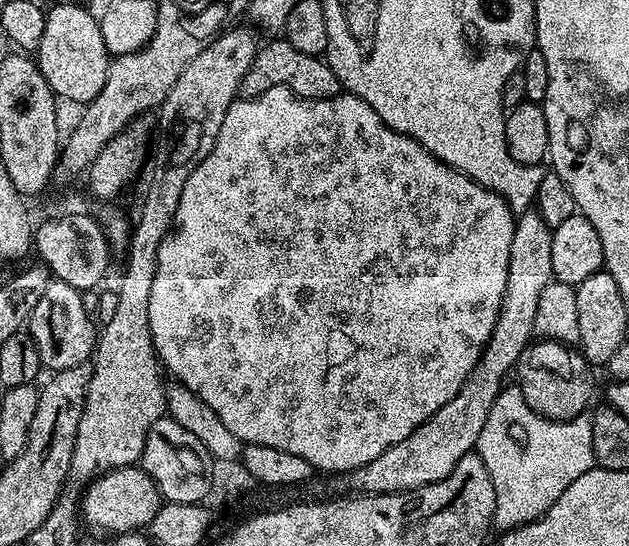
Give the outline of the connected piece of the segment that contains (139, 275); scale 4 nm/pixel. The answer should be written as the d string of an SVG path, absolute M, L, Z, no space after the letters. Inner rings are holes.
M251 28L231 29L224 31L229 33L213 36L204 49L186 63L178 75L178 83L170 87L158 110L160 138L157 141L155 138L146 165L144 202L130 229L128 258L124 261L124 274L116 289L118 308L110 320L99 326L94 356L90 361L92 378L68 472L68 481L79 487L87 486L103 473L136 465L150 427L154 427L158 418L166 413L166 381L160 378L162 369L156 360L156 348L150 335L150 287L154 287L158 247L162 247L162 239L172 229L178 199L182 199L182 187L186 187L186 179L194 175L202 159L210 155L218 131L222 131L222 119L226 119L226 111L237 100L240 83L256 58L257 34Z

